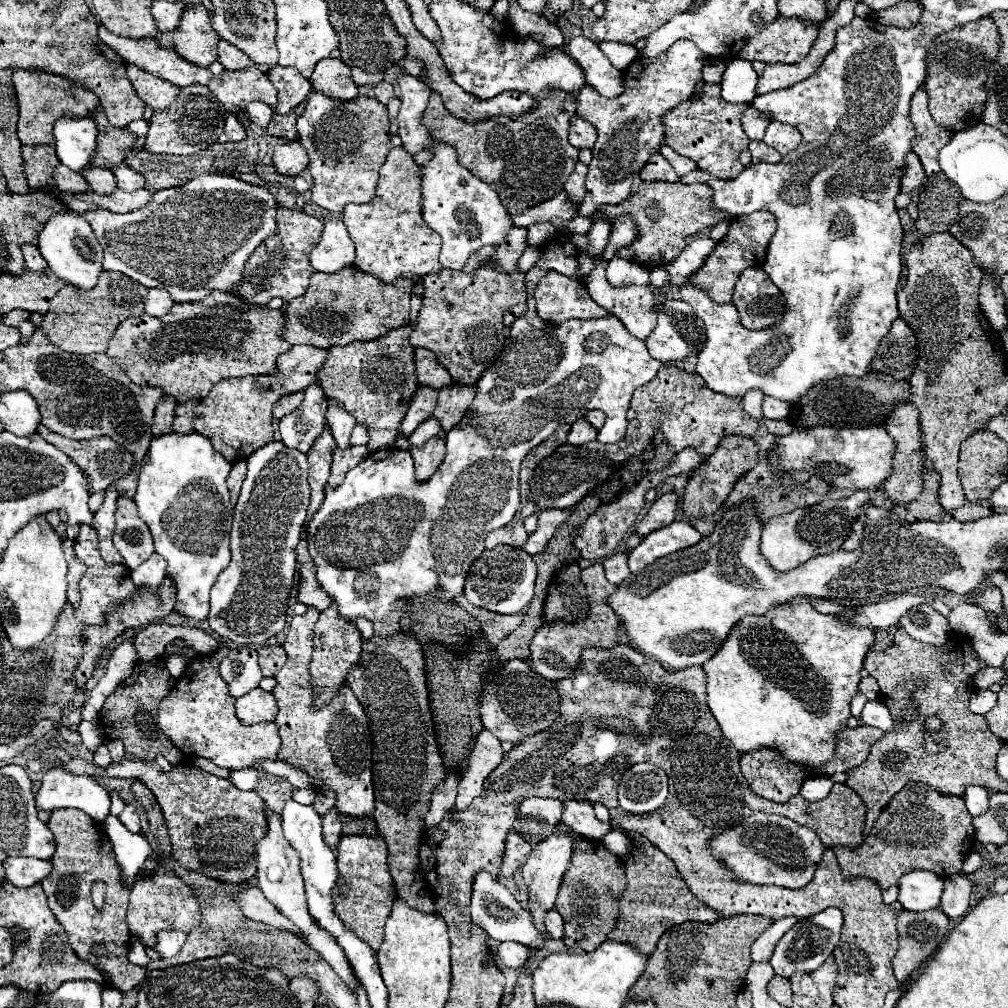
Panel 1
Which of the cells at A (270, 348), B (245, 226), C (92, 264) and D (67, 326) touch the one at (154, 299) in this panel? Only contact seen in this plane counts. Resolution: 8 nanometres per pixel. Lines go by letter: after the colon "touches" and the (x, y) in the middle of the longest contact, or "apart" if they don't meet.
A: touches (159, 316)
B: touches (167, 291)
C: apart
D: touches (144, 301)

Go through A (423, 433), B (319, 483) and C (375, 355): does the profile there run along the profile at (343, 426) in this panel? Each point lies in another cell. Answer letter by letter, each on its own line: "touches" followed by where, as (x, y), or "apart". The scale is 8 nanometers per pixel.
A: apart
B: touches (332, 435)
C: touches (343, 407)

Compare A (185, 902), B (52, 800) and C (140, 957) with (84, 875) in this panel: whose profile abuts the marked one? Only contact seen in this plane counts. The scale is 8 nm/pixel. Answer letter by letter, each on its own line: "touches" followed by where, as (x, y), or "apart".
A: touches (126, 912)
B: touches (81, 811)
C: touches (130, 961)

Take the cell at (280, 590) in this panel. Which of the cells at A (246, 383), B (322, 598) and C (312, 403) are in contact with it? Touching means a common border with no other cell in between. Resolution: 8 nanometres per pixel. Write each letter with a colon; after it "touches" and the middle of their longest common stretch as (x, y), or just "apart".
A: touches (257, 448)
B: touches (297, 544)
C: touches (292, 447)

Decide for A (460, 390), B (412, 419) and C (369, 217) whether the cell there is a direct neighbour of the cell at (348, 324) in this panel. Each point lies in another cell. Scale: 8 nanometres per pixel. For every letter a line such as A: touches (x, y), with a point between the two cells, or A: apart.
A: apart
B: apart
C: touches (381, 279)

